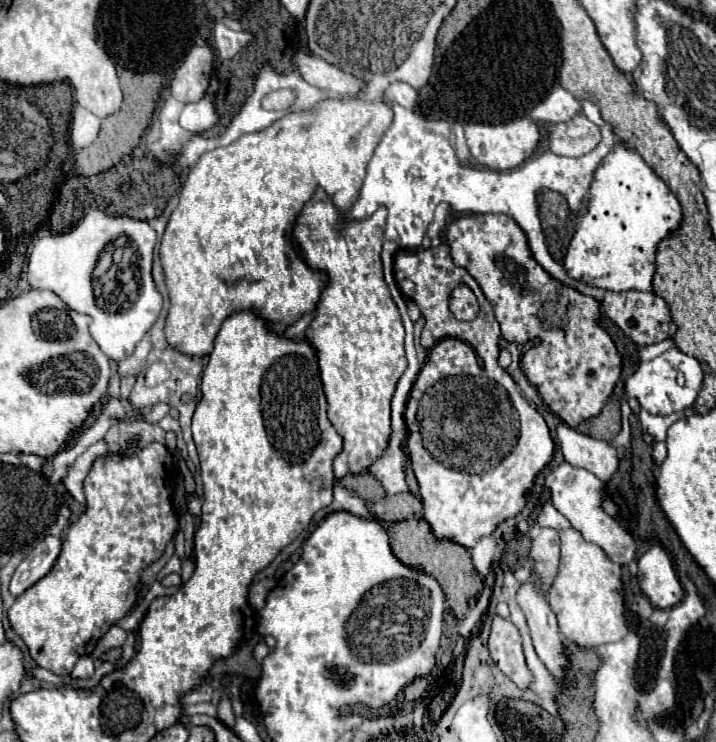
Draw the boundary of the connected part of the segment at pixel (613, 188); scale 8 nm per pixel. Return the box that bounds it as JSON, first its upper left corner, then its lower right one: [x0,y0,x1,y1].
[565,142,681,290]

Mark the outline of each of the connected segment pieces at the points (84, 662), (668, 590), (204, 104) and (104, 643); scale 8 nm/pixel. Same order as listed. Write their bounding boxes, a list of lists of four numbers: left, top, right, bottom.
[[71,656,93,680],[639,546,685,608],[181,94,219,134],[91,626,127,660]]

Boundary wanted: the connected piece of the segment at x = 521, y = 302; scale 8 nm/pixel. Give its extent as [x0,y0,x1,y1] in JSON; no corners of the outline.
[447,214,621,426]

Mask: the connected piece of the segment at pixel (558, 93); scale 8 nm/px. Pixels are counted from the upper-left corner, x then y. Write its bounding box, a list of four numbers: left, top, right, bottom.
[529,86,583,124]

